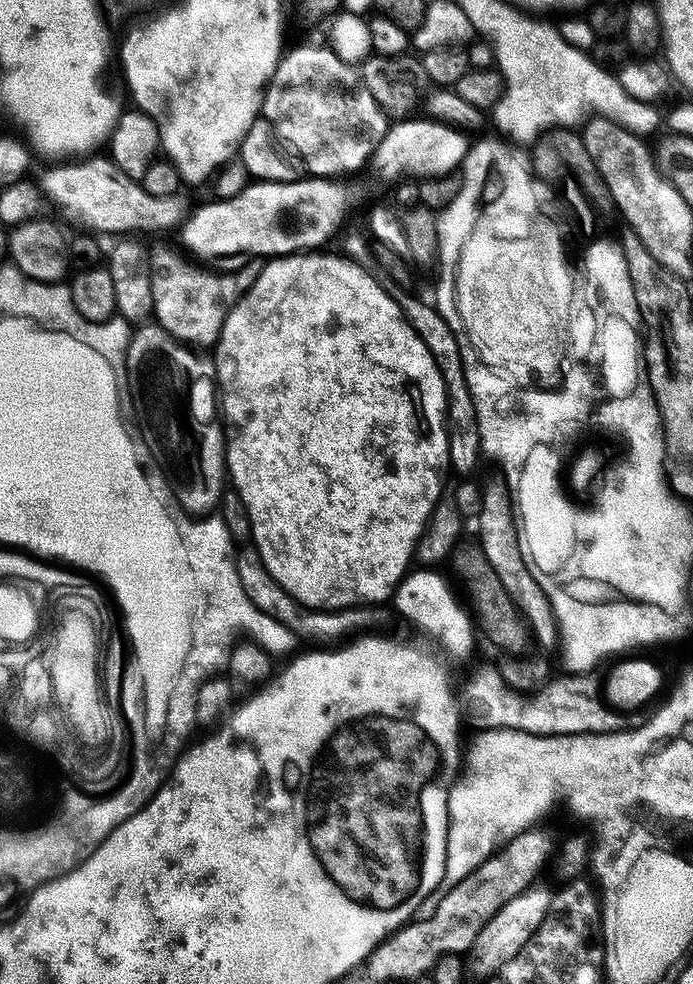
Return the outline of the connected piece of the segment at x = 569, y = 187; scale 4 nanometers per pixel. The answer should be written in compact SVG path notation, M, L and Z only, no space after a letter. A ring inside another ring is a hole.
M553 127L536 140L530 150L532 150L531 171L559 189L563 203L565 205L568 203L576 211L582 231L594 231L596 216L592 213L592 199L604 192L604 183L601 182L598 170L594 166L594 158L590 158L590 153L586 151L583 135L571 127Z

